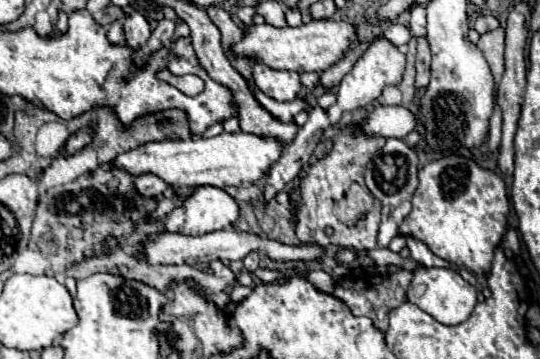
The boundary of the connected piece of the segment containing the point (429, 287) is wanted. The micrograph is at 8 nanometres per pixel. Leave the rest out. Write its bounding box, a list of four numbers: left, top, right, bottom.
[406,268,478,326]

